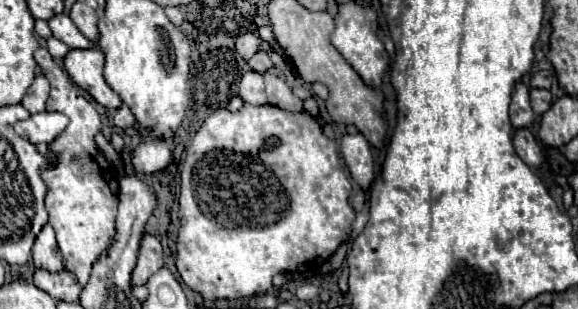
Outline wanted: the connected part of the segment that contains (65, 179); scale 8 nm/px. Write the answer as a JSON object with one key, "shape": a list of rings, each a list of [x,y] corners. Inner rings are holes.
{"shape":[[[38,49],[34,53],[36,63],[42,67],[48,77],[52,89],[46,103],[48,111],[64,113],[70,123],[64,133],[50,143],[52,155],[48,155],[50,167],[42,173],[48,185],[46,195],[46,211],[48,223],[56,231],[58,249],[62,253],[62,261],[68,271],[78,277],[78,283],[84,287],[90,277],[90,267],[102,251],[110,245],[114,237],[114,219],[118,211],[118,175],[116,169],[104,159],[104,155],[96,149],[94,135],[100,133],[100,115],[94,105],[82,97],[82,93],[72,85],[66,71],[52,59],[48,49]]]}

